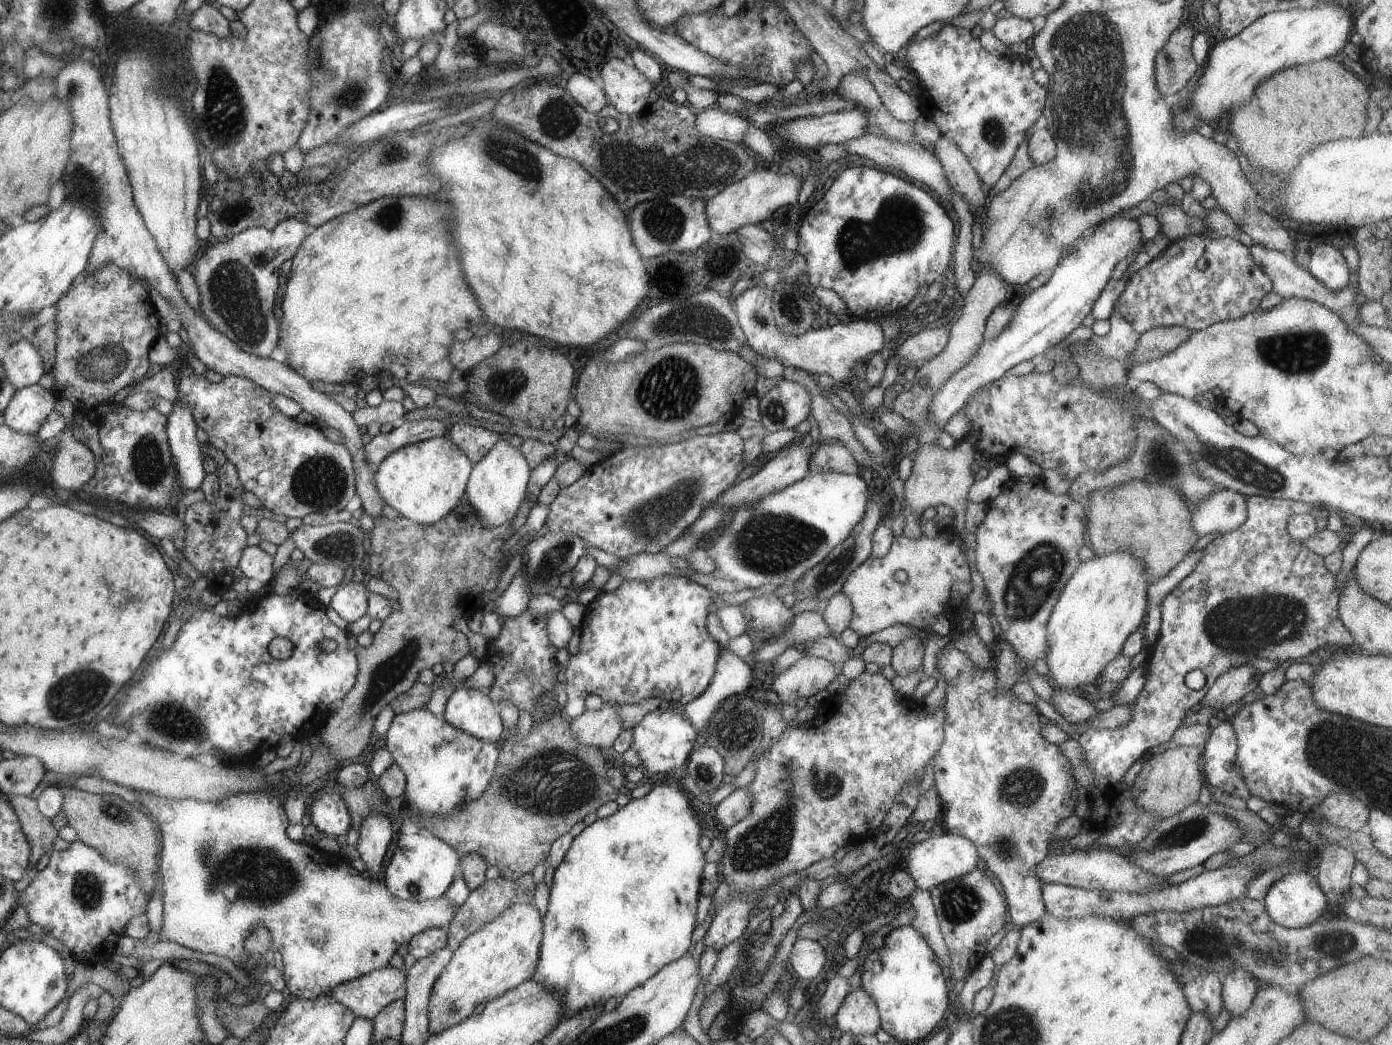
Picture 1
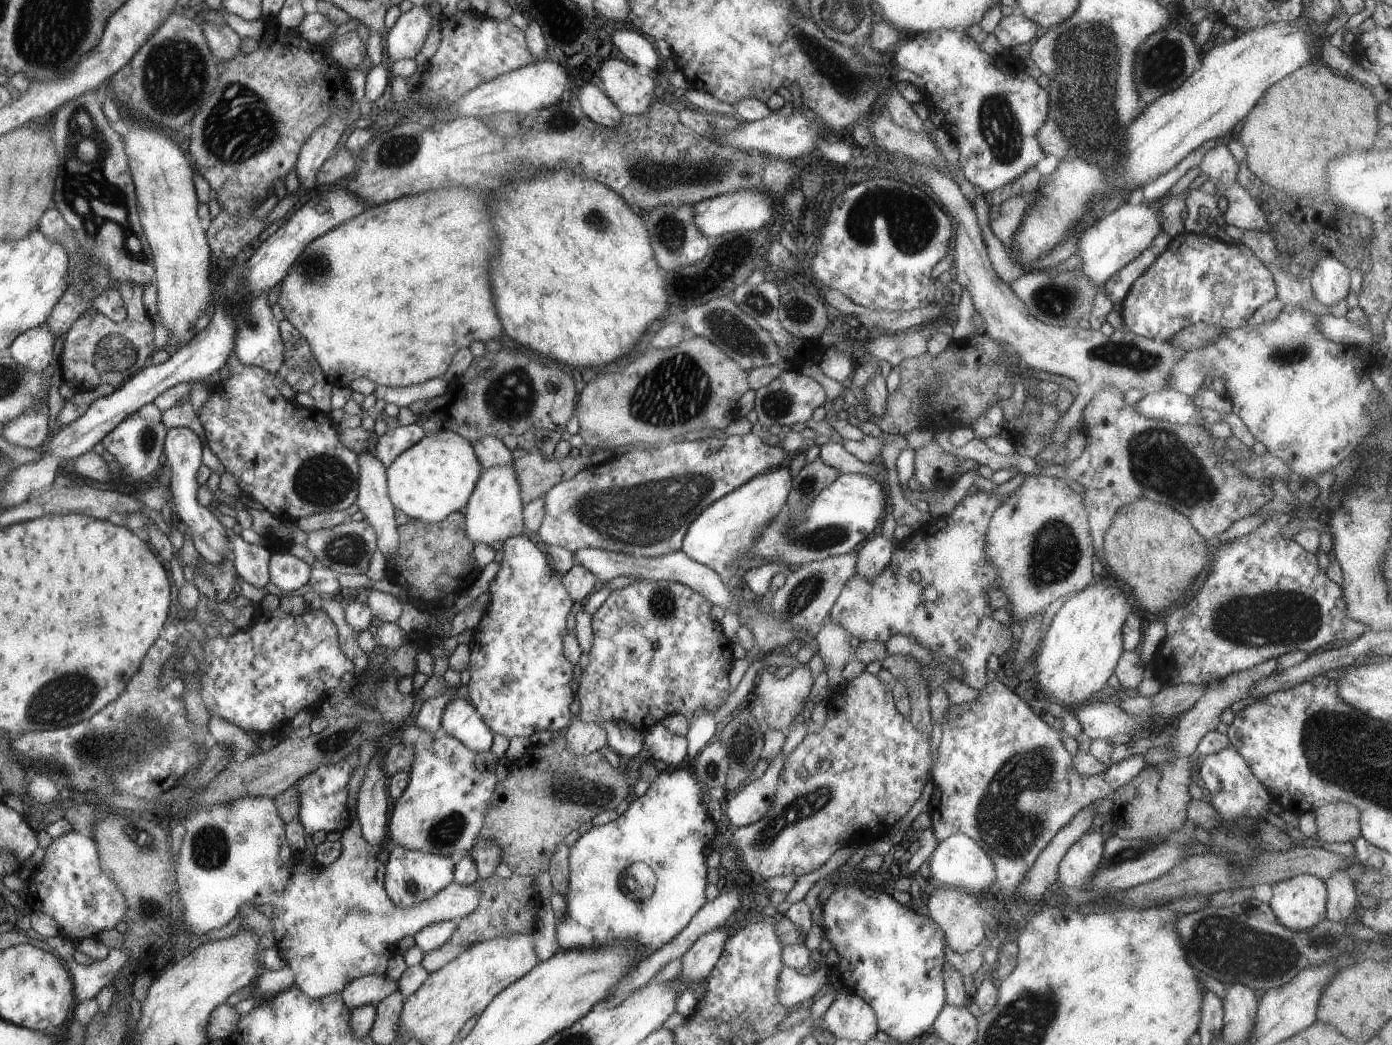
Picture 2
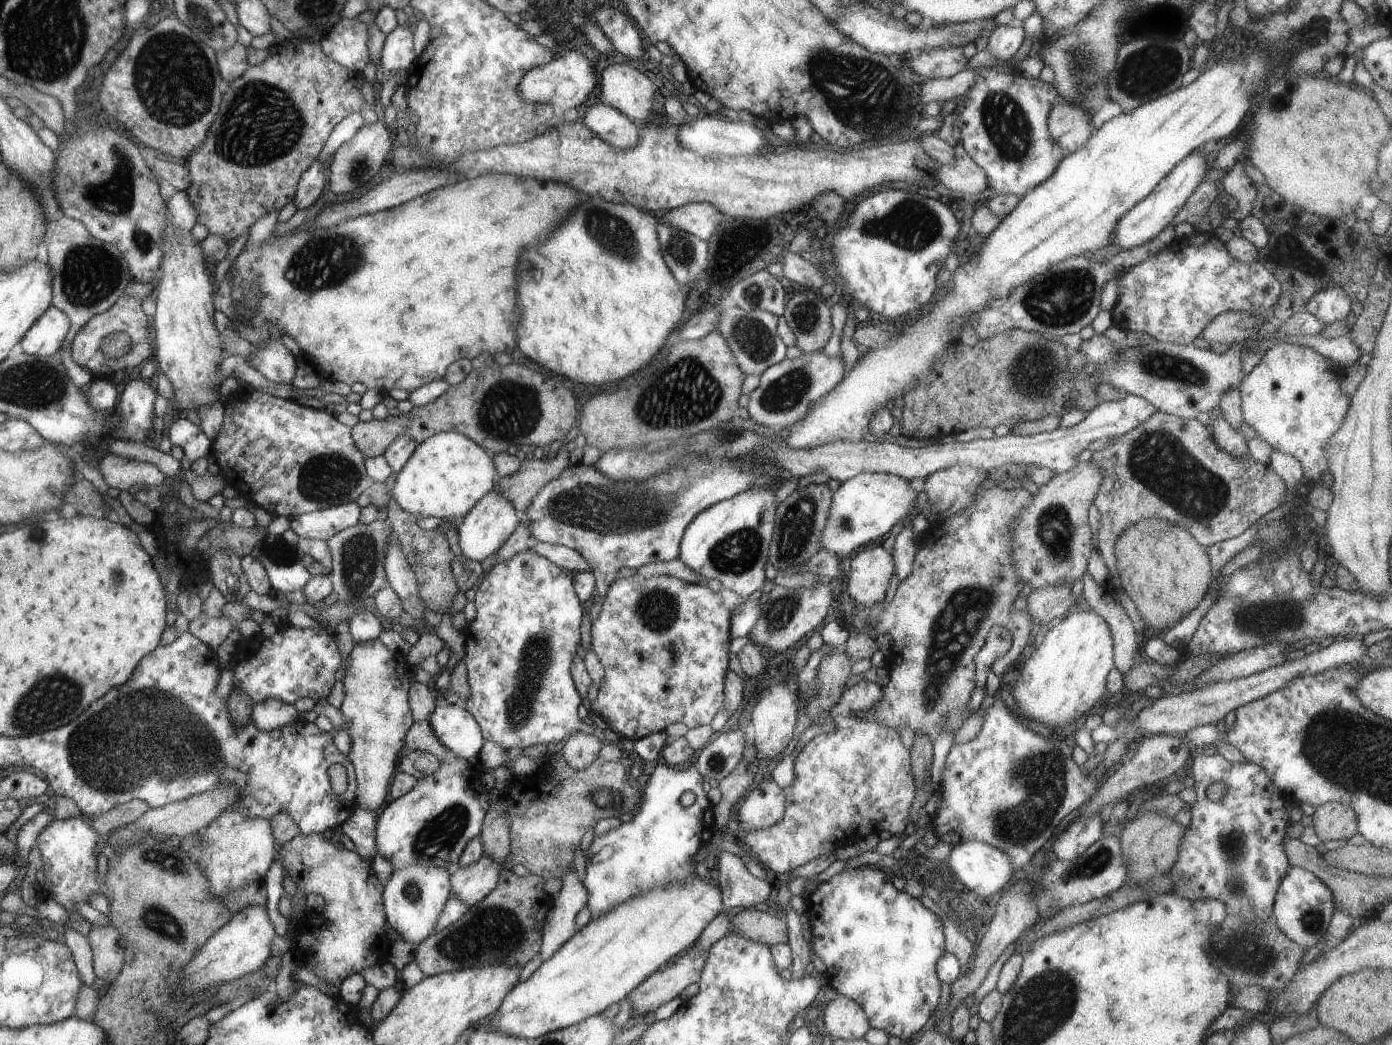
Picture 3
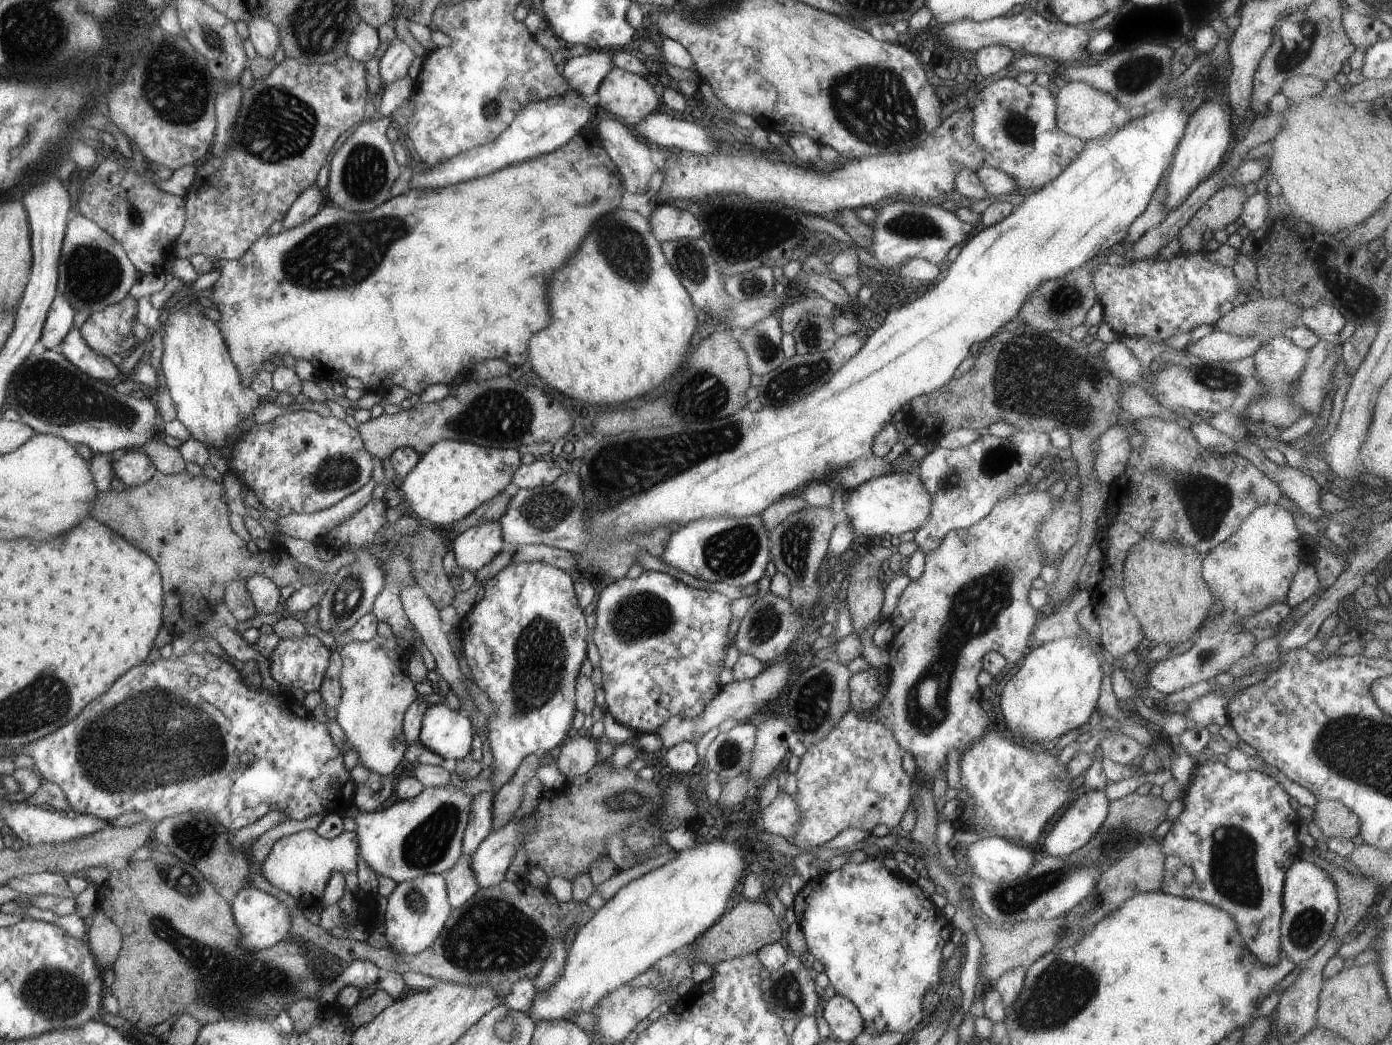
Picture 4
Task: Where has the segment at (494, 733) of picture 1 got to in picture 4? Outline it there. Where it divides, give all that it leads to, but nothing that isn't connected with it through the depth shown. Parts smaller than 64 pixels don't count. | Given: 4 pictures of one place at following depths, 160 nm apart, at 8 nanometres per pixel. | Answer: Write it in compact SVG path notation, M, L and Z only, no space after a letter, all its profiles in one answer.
M444 702L431 704L424 713L419 742L446 760L466 758L474 740L472 720L460 711L450 710Z

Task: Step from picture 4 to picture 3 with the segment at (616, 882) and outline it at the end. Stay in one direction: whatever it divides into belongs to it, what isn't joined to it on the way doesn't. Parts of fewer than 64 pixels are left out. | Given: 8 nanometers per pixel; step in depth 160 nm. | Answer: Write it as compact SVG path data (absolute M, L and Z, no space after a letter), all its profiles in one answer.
M574 869L567 872L562 880L562 890L553 899L553 906L546 915L544 938L539 952L542 962L549 961L576 934L574 918L587 905L589 897L588 889L578 880Z

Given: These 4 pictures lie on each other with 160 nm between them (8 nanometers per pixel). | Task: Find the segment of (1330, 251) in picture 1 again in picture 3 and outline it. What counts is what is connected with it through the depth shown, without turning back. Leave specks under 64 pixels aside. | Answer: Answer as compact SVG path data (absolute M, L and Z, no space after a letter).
M1334 285L1316 293L1304 307L1316 319L1329 325L1346 320L1351 311L1350 306L1352 306L1350 296L1340 288L1340 285Z

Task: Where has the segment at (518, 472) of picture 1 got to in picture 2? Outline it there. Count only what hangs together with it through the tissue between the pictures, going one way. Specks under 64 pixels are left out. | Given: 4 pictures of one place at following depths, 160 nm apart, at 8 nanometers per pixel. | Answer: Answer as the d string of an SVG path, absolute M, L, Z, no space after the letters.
M513 466L483 470L464 510L467 537L470 537L475 545L482 543L492 545L494 542L500 542L500 540L504 542L524 533L522 510L525 510L525 506L522 504L523 500L520 500L520 493L520 480Z

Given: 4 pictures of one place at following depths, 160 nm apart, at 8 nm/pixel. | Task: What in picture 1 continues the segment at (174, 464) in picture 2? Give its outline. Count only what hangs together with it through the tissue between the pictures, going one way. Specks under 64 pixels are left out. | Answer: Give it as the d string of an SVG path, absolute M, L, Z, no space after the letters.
M174 403L173 411L169 414L169 443L177 462L178 476L184 492L198 490L206 473L202 448L196 437L197 424L191 413L190 406Z

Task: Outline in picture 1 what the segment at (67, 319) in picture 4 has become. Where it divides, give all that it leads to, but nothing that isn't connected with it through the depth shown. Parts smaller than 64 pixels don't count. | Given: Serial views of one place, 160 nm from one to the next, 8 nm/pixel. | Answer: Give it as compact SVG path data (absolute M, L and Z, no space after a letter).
M25 337L12 345L1 361L17 389L36 384L46 372L40 351Z

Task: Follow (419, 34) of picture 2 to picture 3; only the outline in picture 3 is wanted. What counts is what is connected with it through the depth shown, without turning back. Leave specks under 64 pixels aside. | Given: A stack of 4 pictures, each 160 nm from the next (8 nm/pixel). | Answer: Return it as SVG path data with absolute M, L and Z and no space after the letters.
M397 25L390 34L387 34L380 59L380 66L384 72L407 71L417 58L413 44L414 32L406 26L402 28Z

